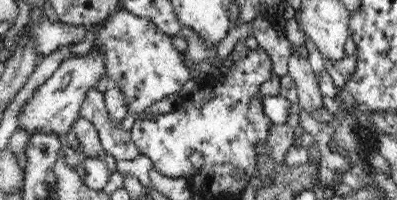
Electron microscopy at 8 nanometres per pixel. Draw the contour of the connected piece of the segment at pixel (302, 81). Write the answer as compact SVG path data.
M297 51L289 56L287 66L289 76L293 79L298 94L298 104L308 113L323 107L323 94L319 81L307 59L303 59Z

